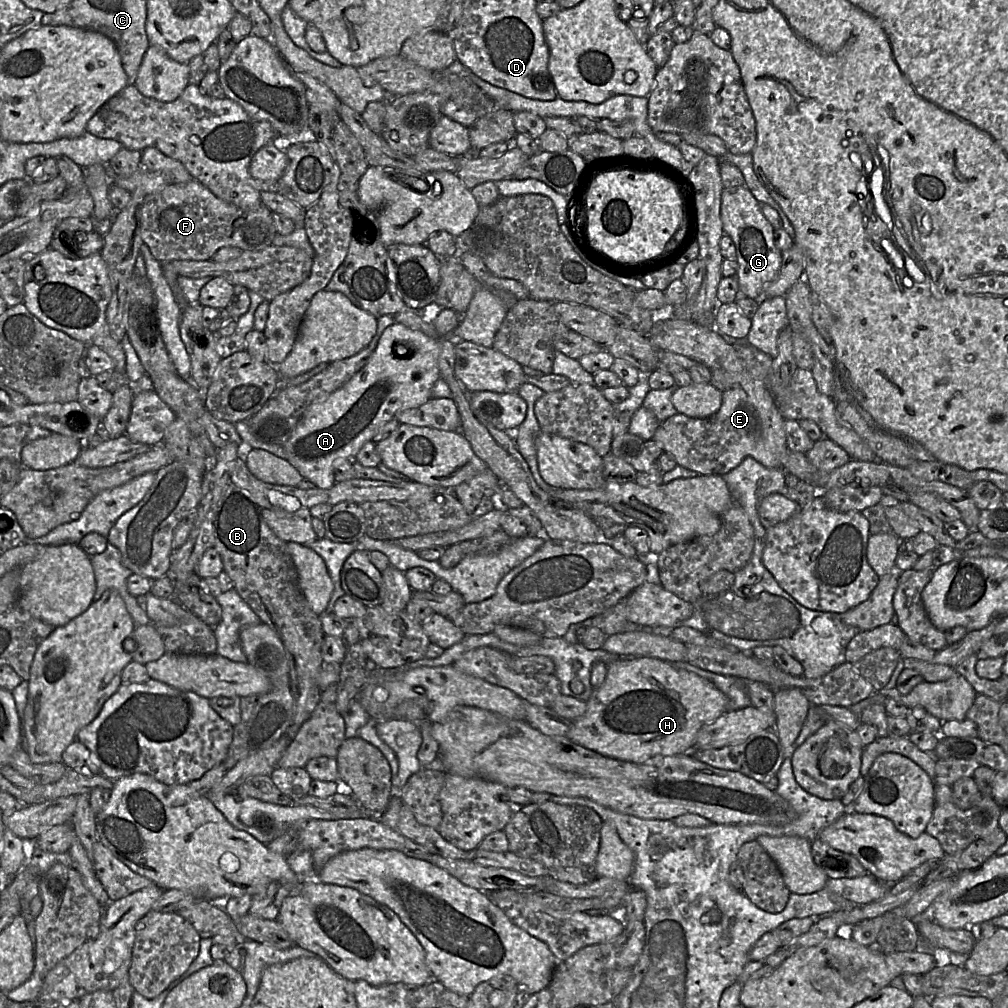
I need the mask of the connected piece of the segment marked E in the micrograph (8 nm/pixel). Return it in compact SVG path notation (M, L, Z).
M753 379L723 391L720 409L709 418L692 418L677 413L660 423L653 439L662 447L663 452L674 457L678 465L700 475L723 476L738 467L746 457L754 458L767 468L783 468L784 456L788 450L784 422L764 381Z

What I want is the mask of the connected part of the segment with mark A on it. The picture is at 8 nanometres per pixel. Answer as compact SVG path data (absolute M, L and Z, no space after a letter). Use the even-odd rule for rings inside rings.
M396 321L388 326L364 367L339 389L306 408L284 444L287 461L317 488L331 488L336 483L334 470L342 461L354 460L363 445L373 441L379 429L395 419L397 413L419 407L431 399L432 388L440 378L440 348L441 340L430 337L420 330L413 330Z

